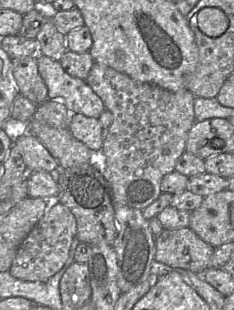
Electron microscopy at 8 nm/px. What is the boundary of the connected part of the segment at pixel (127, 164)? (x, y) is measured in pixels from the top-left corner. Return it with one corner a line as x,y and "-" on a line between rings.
94,63
85,81
113,115
99,153
113,203
143,210
162,193
163,177
175,171
178,159
186,151
188,133
196,122
196,97
187,89
168,91
99,63

